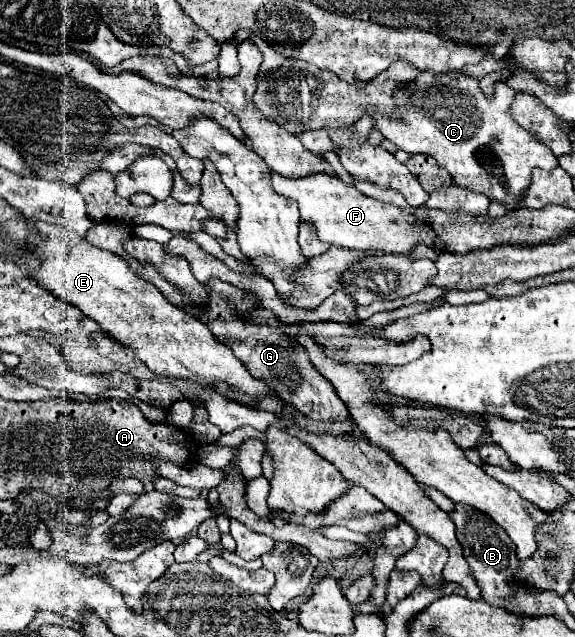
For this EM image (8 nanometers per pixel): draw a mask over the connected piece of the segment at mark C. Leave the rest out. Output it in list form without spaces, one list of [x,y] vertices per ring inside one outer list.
[[[428,71],[414,83],[398,89],[394,97],[408,123],[384,119],[384,115],[370,107],[368,113],[378,121],[378,131],[410,155],[422,153],[434,157],[460,187],[482,193],[490,201],[504,203],[508,211],[520,209],[534,167],[546,171],[556,167],[552,151],[548,151],[544,143],[538,143],[538,139],[532,139],[532,135],[504,111],[502,101],[498,101],[498,85],[494,99],[484,99],[474,77],[448,79]]]

